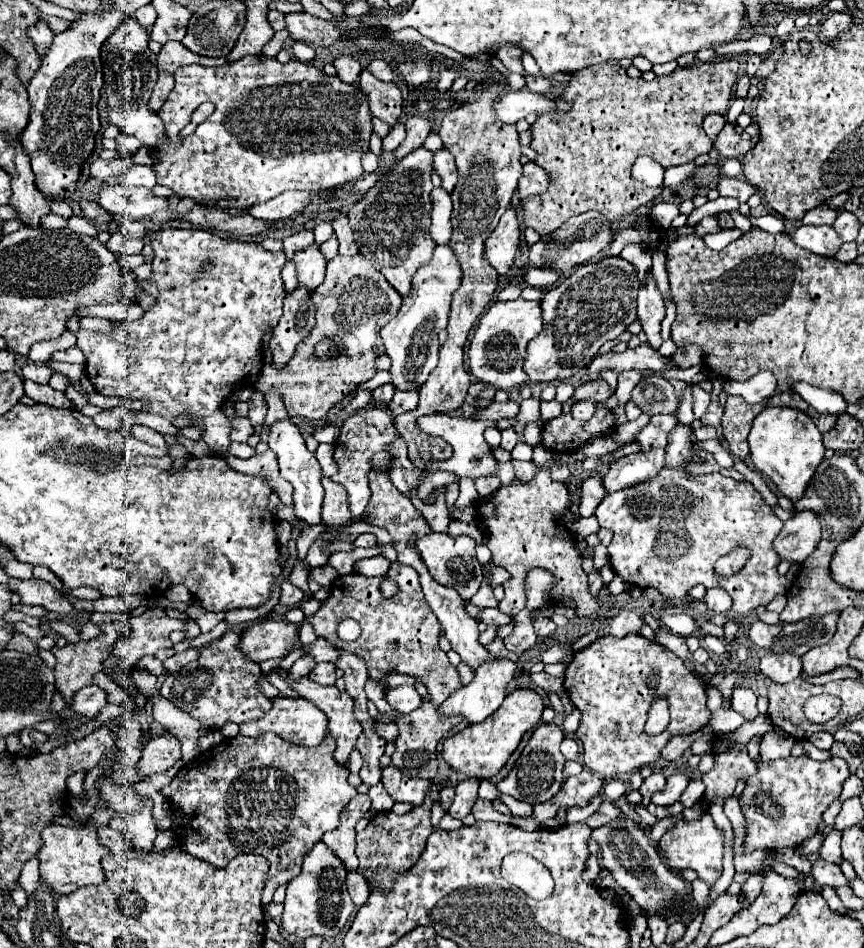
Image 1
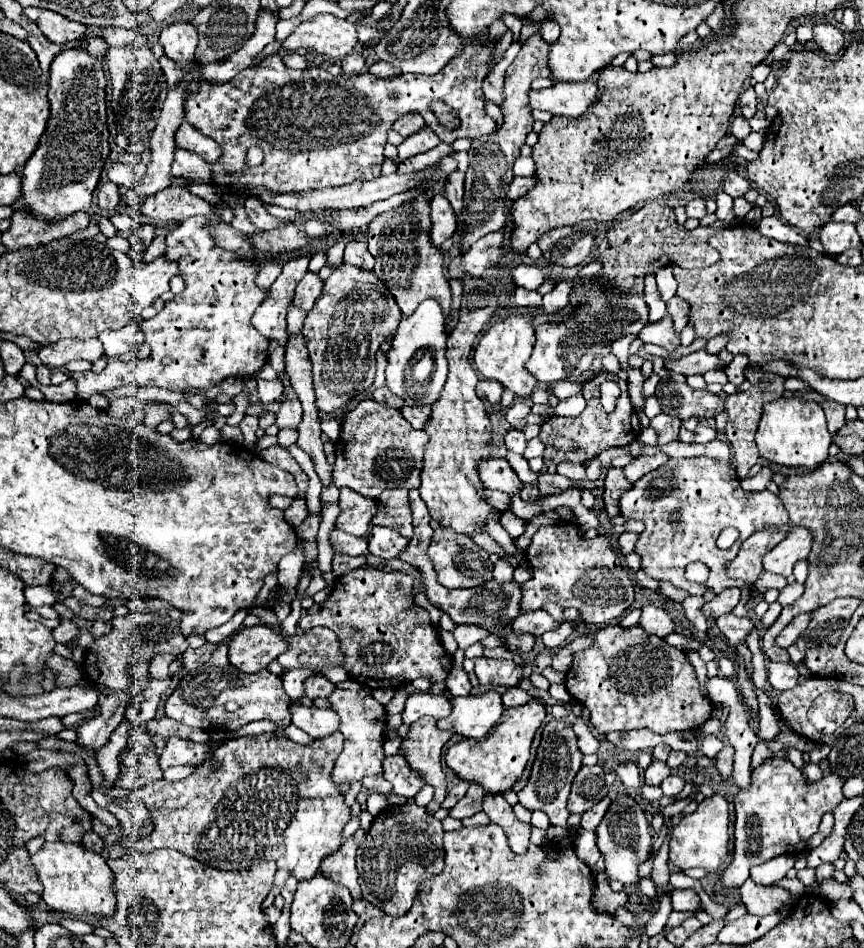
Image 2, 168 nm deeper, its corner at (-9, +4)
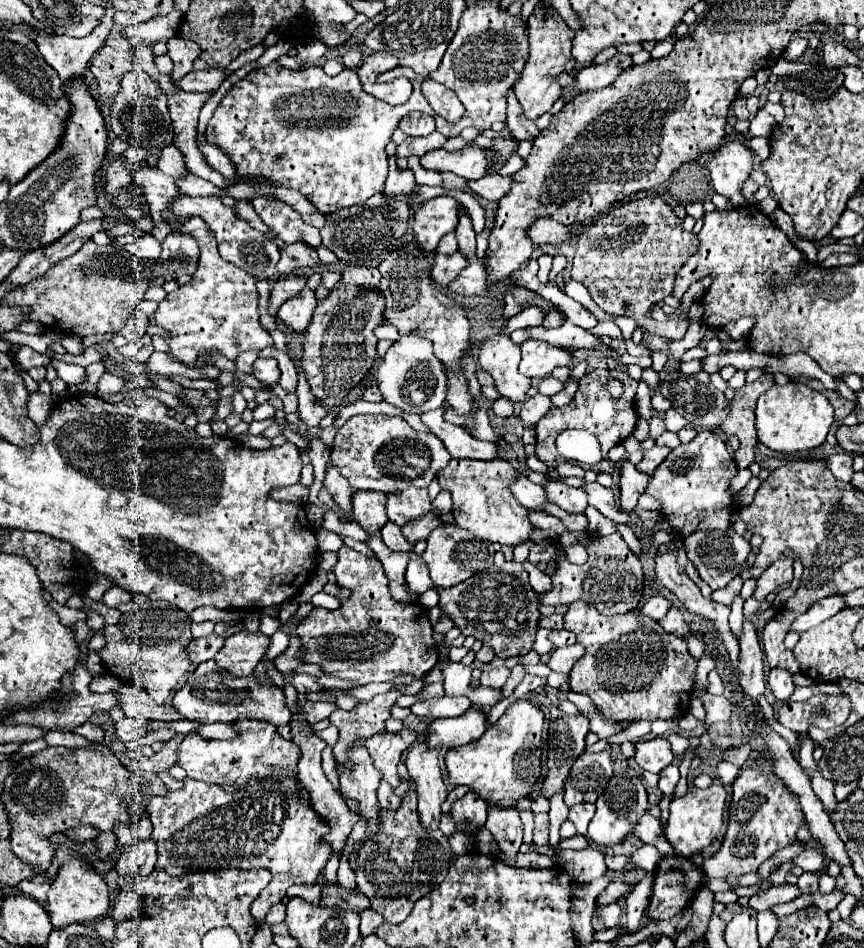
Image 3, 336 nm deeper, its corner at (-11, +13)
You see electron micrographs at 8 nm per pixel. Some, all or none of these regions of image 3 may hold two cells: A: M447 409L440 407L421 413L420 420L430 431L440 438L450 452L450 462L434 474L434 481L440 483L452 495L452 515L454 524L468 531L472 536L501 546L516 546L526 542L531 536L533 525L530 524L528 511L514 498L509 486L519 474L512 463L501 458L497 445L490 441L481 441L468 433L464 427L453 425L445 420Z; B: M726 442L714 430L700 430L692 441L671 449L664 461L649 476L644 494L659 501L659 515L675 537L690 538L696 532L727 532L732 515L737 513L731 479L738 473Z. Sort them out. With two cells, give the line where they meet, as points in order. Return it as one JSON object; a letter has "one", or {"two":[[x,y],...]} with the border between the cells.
{"A":{"two":[[500,457],[495,456],[489,459],[472,457],[451,458]]},"B":"one"}

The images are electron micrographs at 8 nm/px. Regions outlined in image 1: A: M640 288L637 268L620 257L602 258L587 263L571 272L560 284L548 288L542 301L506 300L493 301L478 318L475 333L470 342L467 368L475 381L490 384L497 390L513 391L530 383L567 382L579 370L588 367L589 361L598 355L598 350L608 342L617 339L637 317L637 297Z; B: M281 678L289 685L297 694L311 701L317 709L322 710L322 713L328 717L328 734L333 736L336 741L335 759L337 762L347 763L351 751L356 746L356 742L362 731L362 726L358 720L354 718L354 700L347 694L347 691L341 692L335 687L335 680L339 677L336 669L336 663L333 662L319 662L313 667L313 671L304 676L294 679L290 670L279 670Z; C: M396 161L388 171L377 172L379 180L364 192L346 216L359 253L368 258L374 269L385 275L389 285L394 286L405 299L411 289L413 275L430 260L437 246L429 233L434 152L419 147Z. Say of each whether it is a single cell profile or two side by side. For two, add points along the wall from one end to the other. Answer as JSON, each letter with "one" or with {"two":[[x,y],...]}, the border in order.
{"A":{"two":[[541,301],[542,327],[528,342],[522,365],[525,375],[531,382]]},"B":{"two":[[308,674],[311,680],[319,684],[333,685]]},"C":"one"}

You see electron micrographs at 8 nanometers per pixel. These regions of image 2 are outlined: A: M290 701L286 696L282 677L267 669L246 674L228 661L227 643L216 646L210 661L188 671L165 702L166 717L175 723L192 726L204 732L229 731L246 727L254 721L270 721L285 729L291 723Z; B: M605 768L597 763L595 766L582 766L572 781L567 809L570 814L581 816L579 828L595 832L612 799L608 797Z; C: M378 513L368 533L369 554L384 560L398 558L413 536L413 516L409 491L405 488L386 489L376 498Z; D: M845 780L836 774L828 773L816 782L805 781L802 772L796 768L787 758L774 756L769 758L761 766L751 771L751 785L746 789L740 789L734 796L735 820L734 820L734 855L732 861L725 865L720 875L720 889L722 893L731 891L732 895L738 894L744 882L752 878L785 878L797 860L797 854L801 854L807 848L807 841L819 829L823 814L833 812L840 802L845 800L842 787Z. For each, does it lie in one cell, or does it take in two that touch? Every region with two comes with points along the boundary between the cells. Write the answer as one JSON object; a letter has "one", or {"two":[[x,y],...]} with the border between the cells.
{"A":"one","B":{"two":[[607,797],[603,797],[595,802],[581,814]]},"C":{"two":[[372,526],[376,524],[389,527],[409,538]]},"D":{"two":[[796,857],[785,853],[767,859],[755,865],[748,872],[749,876]]}}

